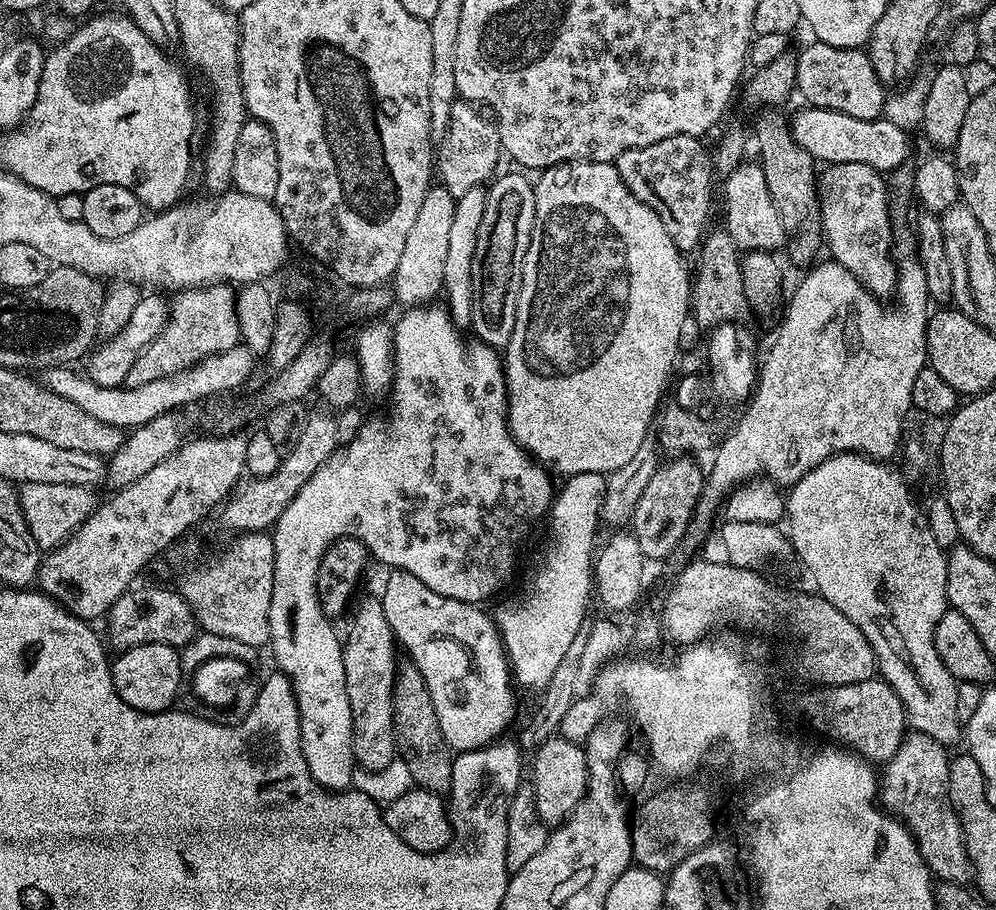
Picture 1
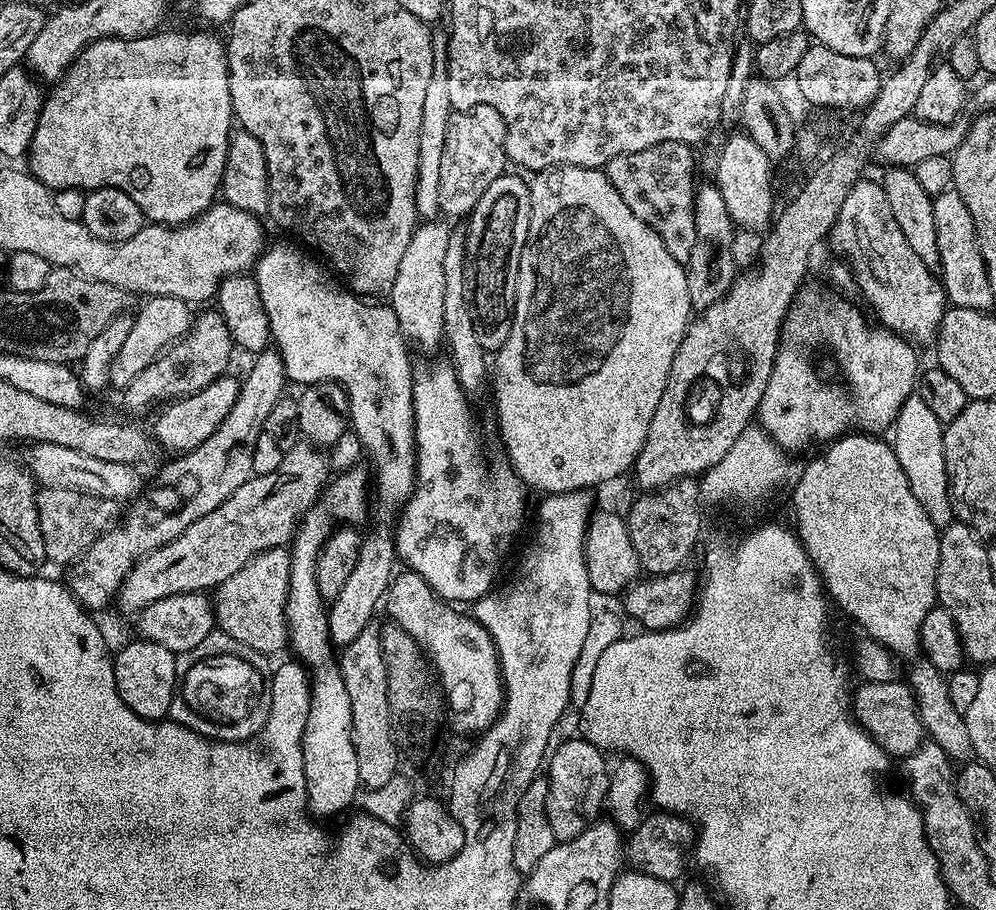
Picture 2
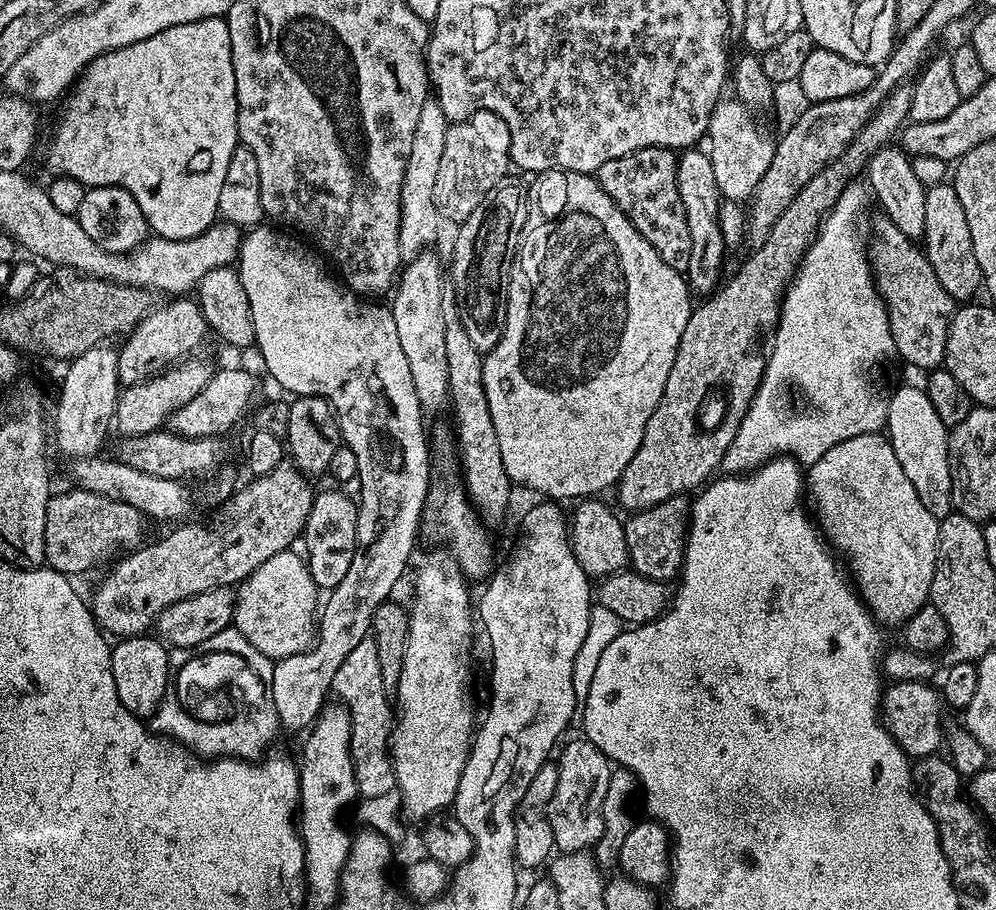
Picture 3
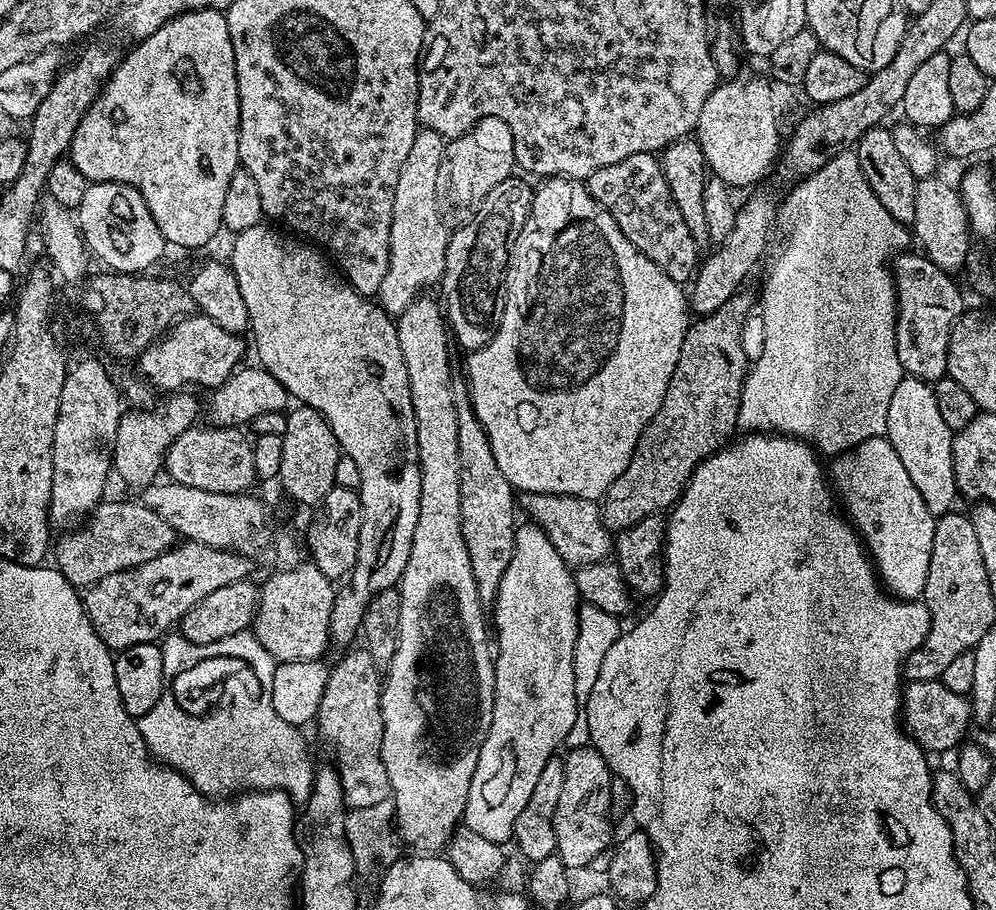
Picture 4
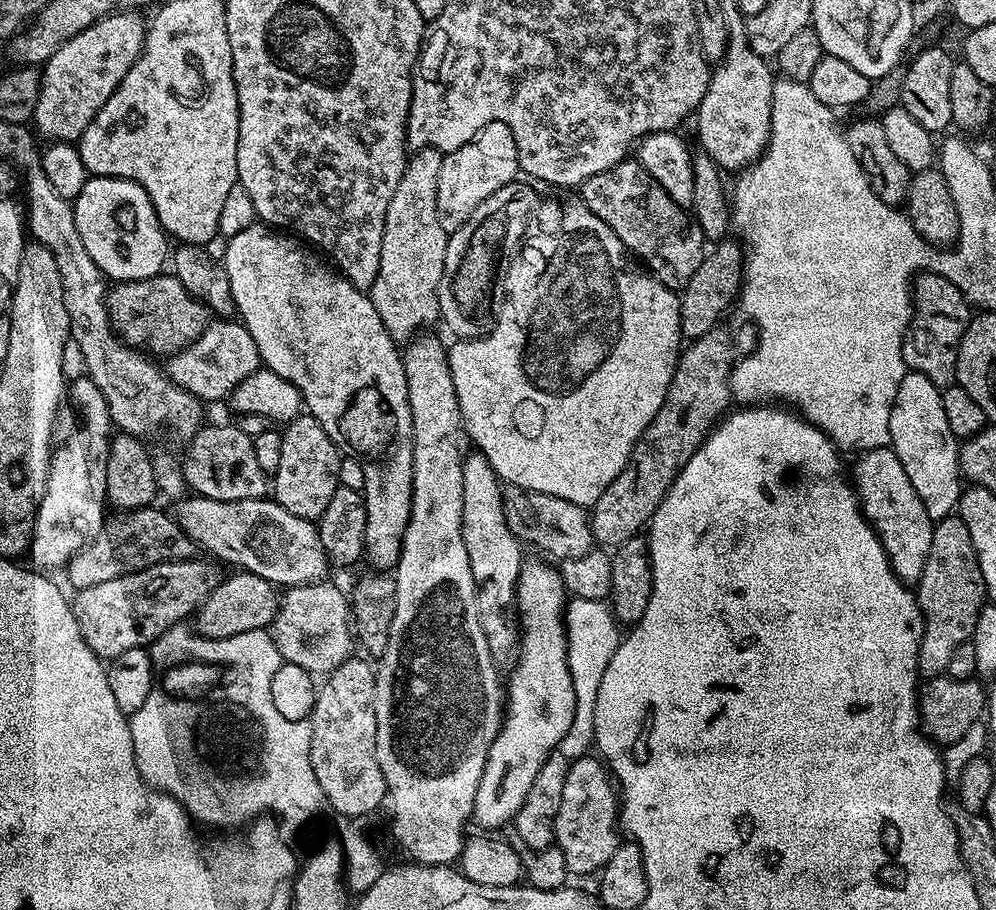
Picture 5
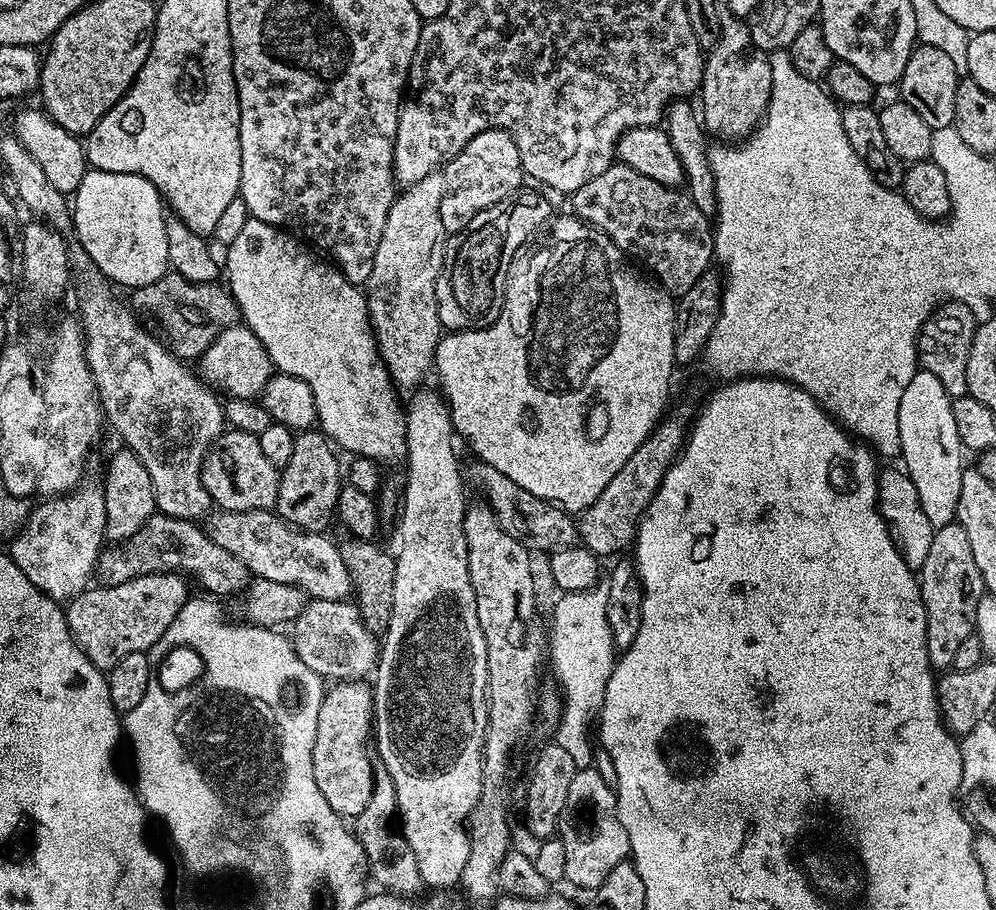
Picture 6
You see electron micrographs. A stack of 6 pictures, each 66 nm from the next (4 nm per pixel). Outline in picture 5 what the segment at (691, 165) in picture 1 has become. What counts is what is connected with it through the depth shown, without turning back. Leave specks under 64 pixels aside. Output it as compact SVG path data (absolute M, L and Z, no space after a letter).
M625 158L610 170L594 174L594 178L579 185L578 196L618 234L629 253L668 288L682 290L690 278L694 278L694 270L698 270L706 251L703 231L693 217L678 207L674 198L642 170L637 160Z

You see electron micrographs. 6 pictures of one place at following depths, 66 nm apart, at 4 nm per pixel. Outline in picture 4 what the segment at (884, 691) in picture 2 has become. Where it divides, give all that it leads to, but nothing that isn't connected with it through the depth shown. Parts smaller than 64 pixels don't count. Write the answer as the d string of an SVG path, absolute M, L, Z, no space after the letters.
M940 679L907 681L900 697L900 714L905 732L928 754L939 754L951 748L959 749L965 739L963 736L968 732L968 724L973 723L969 697L954 694L954 690L948 689Z

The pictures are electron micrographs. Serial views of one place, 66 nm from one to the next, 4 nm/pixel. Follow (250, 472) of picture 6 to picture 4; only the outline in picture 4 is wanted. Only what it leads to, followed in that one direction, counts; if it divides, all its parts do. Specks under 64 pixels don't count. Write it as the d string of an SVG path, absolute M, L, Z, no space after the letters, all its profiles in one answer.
M207 426L187 428L174 440L166 453L166 476L174 484L194 486L218 494L244 494L258 477L254 470L252 440L244 437L236 426Z

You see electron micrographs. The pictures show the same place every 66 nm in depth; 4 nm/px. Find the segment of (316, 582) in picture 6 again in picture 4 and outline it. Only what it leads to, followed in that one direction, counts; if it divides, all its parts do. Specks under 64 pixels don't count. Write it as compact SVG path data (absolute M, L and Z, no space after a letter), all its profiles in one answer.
M157 482L149 484L147 488L143 489L142 502L147 508L154 510L154 514L158 514L158 518L164 519L174 529L177 537L183 538L185 541L193 540L218 550L237 552L240 556L247 556L253 562L259 562L260 559L269 560L270 563L276 564L272 566L280 570L293 567L301 559L301 557L299 558L300 552L302 556L301 545L300 548L296 545L296 540L290 533L276 528L275 522L272 521L271 510L258 497L252 495L238 492L218 494L210 490L198 490L194 486Z

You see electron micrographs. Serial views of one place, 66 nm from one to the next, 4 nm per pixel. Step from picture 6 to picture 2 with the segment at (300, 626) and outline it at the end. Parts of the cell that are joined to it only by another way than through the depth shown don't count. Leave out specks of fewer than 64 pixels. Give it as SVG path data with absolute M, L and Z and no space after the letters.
M287 547L270 548L252 556L242 570L214 589L216 628L239 642L271 657L272 652L285 651L288 623L284 617L288 583L290 582L290 552Z

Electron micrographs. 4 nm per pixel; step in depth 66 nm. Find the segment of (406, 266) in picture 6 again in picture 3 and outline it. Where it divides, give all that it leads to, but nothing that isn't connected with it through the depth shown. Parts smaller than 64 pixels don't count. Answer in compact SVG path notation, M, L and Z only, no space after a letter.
M430 98L418 113L418 122L414 126L414 142L410 145L410 158L406 160L406 174L402 178L402 198L400 199L400 233L398 246L400 247L401 261L407 262L419 256L421 252L431 249L432 243L440 236L442 221L438 210L434 206L434 181L440 168L442 149L446 146L446 130L449 120L442 114L442 106L435 98Z

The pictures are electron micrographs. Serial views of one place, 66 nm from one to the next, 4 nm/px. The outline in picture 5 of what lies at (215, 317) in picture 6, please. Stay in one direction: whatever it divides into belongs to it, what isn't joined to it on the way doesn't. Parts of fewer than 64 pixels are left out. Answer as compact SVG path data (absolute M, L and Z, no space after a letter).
M175 274L113 283L106 299L108 317L112 320L116 335L132 348L157 352L152 354L160 358L167 358L190 346L210 323L208 307L194 299Z

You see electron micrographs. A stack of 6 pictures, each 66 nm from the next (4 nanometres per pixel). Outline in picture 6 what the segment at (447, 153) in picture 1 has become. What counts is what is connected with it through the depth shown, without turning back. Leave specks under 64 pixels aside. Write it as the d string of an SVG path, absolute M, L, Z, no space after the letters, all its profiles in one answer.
M491 128L466 142L466 146L454 159L444 165L446 194L442 198L442 226L450 234L461 232L470 226L472 219L482 210L507 200L509 196L521 191L526 177L518 154L518 146L508 132Z

